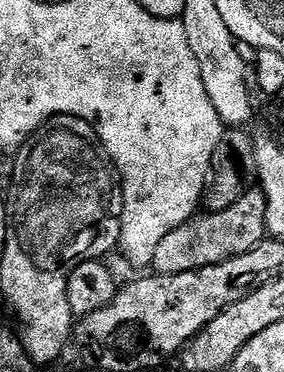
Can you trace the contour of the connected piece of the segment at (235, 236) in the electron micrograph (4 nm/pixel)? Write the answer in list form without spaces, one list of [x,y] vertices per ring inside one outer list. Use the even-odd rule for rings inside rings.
[[[260,190],[242,191],[241,197],[222,212],[206,211],[205,216],[201,215],[194,215],[193,219],[188,220],[186,224],[181,224],[175,230],[171,230],[171,234],[167,234],[163,238],[163,242],[159,242],[159,246],[155,246],[151,265],[154,273],[162,276],[174,276],[180,272],[194,272],[197,268],[206,268],[212,264],[228,260],[231,256],[249,252],[256,244],[260,244],[262,240],[266,239],[265,195]]]

